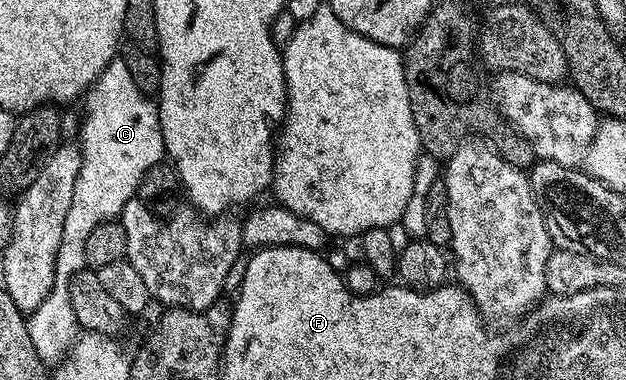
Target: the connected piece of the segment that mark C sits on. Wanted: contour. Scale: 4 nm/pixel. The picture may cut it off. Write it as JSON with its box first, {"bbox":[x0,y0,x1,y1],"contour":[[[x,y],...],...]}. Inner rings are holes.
{"bbox":[56,59,166,283],"contour":[[[120,59],[112,60],[102,75],[98,75],[82,104],[84,126],[78,138],[81,167],[56,256],[56,280],[60,283],[70,281],[85,268],[84,248],[90,231],[104,221],[117,220],[126,203],[137,196],[142,175],[166,157],[157,102],[139,89],[129,68]]]}

